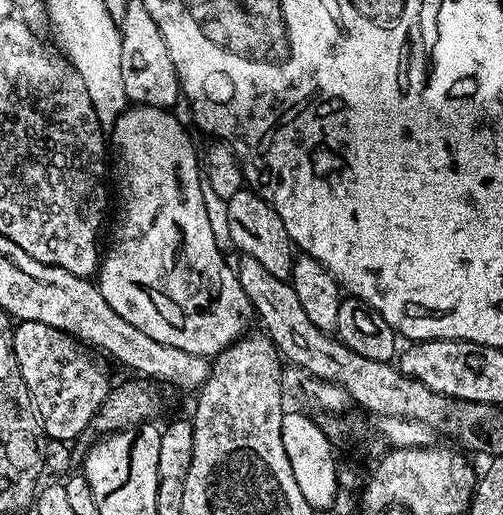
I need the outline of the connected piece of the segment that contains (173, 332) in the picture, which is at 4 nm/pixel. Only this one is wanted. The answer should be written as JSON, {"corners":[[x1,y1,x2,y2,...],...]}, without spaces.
{"corners":[[132,105,114,123,113,170,114,173,115,170,119,173,119,179,115,182,116,188,119,189,119,215,115,218,115,235,112,236,107,250,105,246,105,253,99,263,97,285,101,296,105,296,105,300,109,300,109,308,113,308,113,312,117,312,117,316,125,316,125,320,129,320,129,324,133,324,133,328,141,328,141,332,153,336,153,340,161,340,161,344,169,344,173,348,181,348,185,352,214,356,243,337,248,329,247,321,252,321,253,311,251,301,245,296,232,263,227,263,225,254,217,248,212,227,209,225,208,213,205,212,205,202,202,200,202,186,205,182,201,177,201,158,198,153,195,155,195,146,191,143,190,136,183,131,182,124,174,118,173,114,166,109,157,107]]}

